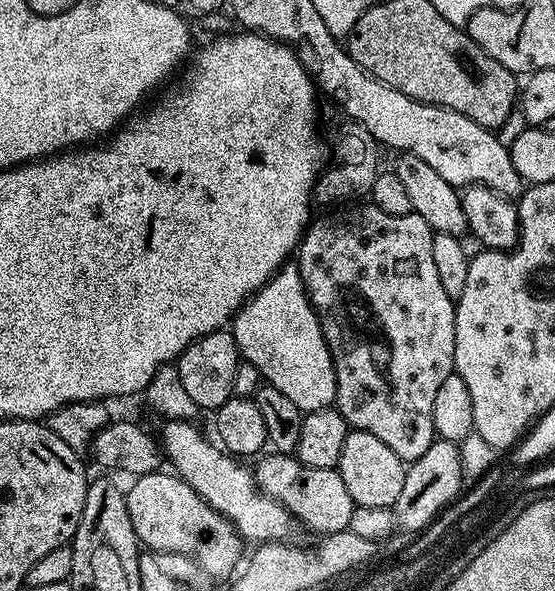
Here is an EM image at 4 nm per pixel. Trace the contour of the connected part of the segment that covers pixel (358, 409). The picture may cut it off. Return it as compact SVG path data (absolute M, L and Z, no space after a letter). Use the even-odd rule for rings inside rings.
M351 205L348 211L339 211L336 215L323 215L314 220L308 226L307 230L303 232L303 239L300 241L297 248L297 270L300 277L303 278L303 284L307 287L307 295L311 298L311 304L313 309L317 313L319 318L319 324L323 330L323 336L325 341L329 345L329 353L333 357L333 369L335 370L335 376L337 377L337 393L335 394L334 406L341 413L341 417L345 417L348 428L364 431L365 433L373 433L373 437L381 437L381 441L385 441L385 445L389 445L389 449L393 449L393 453L397 453L397 457L404 461L410 461L421 457L421 453L425 453L425 449L429 449L429 445L435 442L437 436L435 434L435 426L433 425L433 401L437 398L437 389L441 389L441 381L445 381L445 377L449 377L455 370L455 305L456 300L449 297L449 293L445 293L445 288L441 286L441 281L437 274L437 268L435 268L433 262L433 232L431 227L422 219L420 215L394 215L393 213L385 213L374 205L366 205L367 207L353 207L357 205Z

